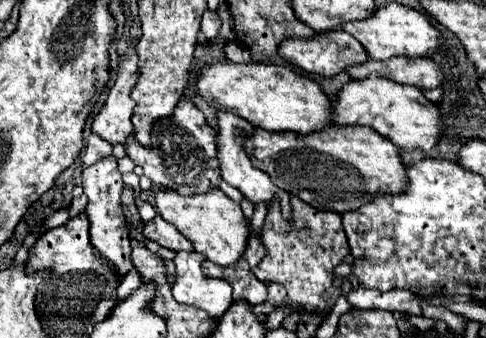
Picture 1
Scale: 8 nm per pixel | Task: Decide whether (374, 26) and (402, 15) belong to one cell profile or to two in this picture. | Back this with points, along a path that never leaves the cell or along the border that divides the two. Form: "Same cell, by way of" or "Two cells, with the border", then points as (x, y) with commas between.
Same cell, by way of (383, 21)

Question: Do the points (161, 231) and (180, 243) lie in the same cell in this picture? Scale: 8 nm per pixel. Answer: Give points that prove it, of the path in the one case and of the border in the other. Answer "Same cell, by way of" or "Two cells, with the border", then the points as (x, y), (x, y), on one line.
Same cell, by way of (172, 237)

